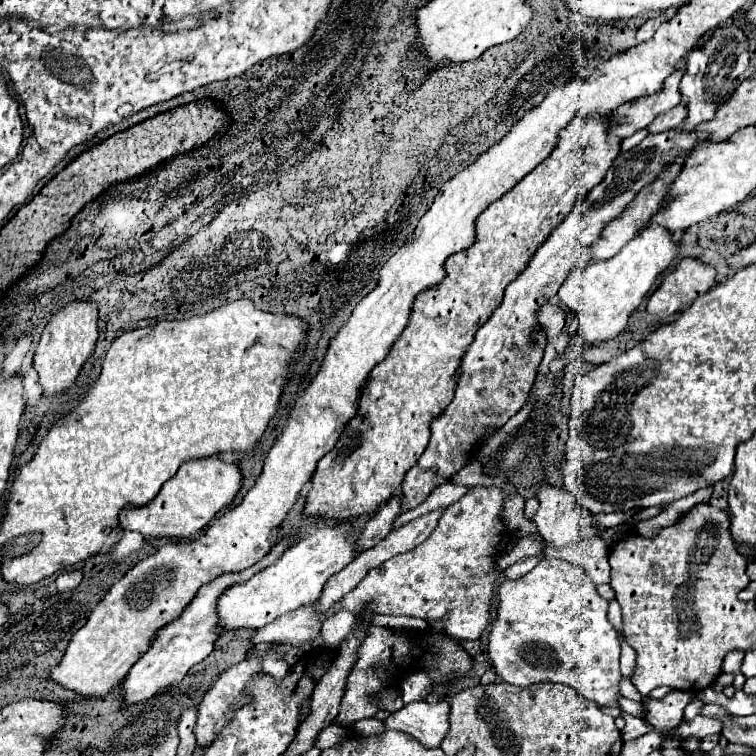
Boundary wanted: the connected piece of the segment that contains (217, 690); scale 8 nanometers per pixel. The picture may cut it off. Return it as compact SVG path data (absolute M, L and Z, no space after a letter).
M251 657L247 661L229 667L227 671L221 673L221 677L215 681L211 691L207 691L207 695L199 705L199 715L195 725L197 745L207 747L221 731L221 727L227 725L225 711L231 705L241 705L249 701L247 697L243 697L243 687L251 675L263 671L261 661L263 657Z

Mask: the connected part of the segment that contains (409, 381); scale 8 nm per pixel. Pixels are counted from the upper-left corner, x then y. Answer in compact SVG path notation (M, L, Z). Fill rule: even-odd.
M573 119L571 125L561 131L559 143L549 159L537 165L511 191L507 191L501 199L491 203L483 211L483 215L479 215L475 223L477 243L467 251L451 257L447 261L447 279L431 287L431 291L423 291L423 295L415 299L407 331L399 337L399 343L391 347L387 359L383 359L383 363L379 363L371 371L361 393L357 415L347 423L337 445L319 461L315 469L313 489L307 495L305 515L351 521L355 517L375 513L403 483L405 473L429 443L431 421L437 419L453 399L457 381L455 375L465 351L475 341L475 331L501 305L505 287L527 269L543 239L547 239L551 231L573 211L579 197L587 195L587 191L591 191L595 183L603 181L603 175L619 155L621 139L609 137L609 125L611 119Z

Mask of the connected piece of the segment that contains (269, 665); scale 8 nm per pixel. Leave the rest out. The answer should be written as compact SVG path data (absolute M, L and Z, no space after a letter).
M270 650L266 659L262 663L262 667L266 673L269 673L277 679L277 683L287 675L288 664L281 658L279 653Z

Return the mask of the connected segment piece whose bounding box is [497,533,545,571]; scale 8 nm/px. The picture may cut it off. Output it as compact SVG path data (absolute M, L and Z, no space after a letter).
M537 533L537 535L529 535L529 537L521 537L513 551L507 553L507 555L501 555L501 559L497 561L497 569L503 571L507 569L509 565L513 565L515 561L523 561L523 559L529 559L529 557L545 557L545 551L543 551L543 537Z

